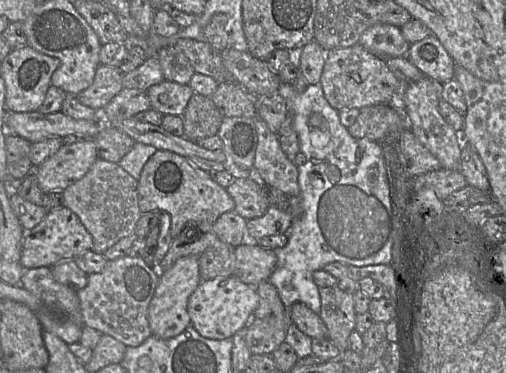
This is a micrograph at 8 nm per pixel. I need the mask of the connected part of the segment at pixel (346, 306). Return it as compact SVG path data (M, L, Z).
M337 285L319 288L320 318L327 328L327 338L341 351L349 349L349 336L355 330L354 296Z

